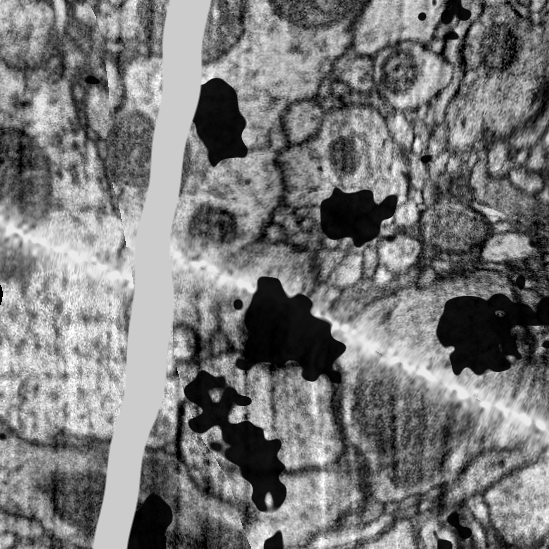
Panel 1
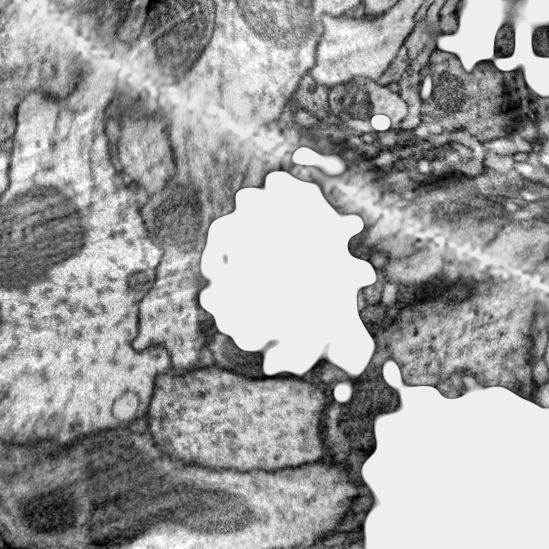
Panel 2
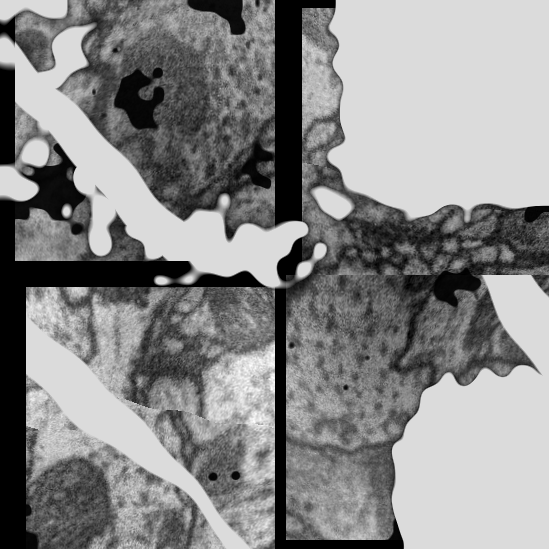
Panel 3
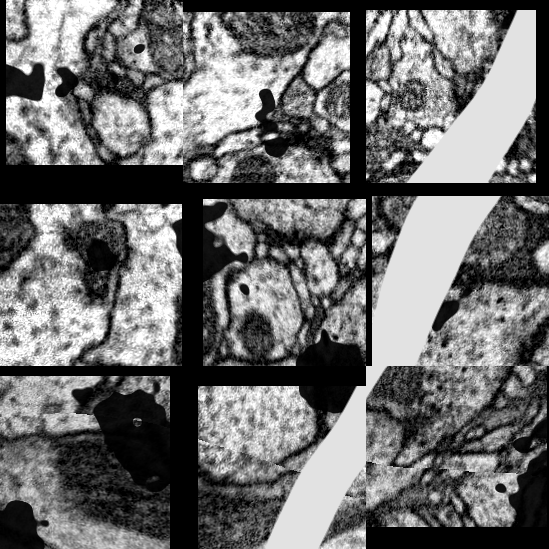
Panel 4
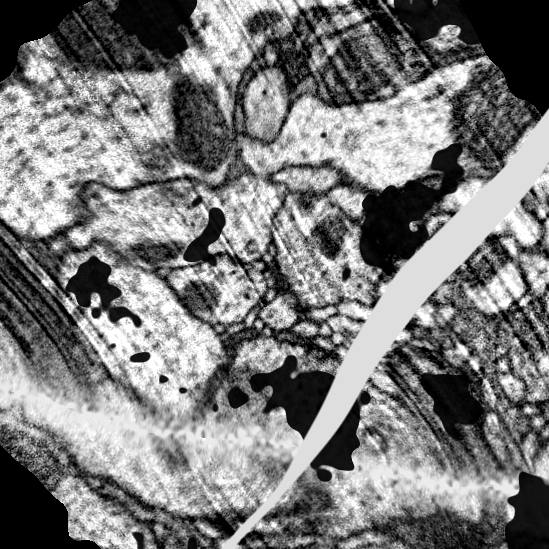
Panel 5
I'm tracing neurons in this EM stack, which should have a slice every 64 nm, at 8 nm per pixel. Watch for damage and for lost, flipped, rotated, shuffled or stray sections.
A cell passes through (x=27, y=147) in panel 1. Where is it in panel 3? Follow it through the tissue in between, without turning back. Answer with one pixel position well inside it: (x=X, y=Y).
(x=327, y=280)

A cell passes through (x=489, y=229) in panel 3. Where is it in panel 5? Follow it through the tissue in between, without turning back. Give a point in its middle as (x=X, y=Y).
(x=341, y=324)

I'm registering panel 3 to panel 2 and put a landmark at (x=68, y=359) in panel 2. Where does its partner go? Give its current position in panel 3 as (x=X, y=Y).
(x=333, y=391)

